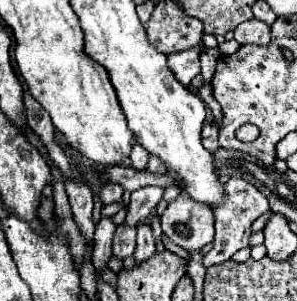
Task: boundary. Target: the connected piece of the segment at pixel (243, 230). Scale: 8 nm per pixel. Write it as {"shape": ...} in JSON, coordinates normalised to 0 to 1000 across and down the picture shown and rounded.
{"shape":[[[774,591],[754,625],[761,625],[768,658],[761,658],[761,671],[754,671],[747,684],[734,684],[734,691],[721,698],[721,718],[727,718],[727,744],[721,744],[721,751],[727,751],[727,777],[721,777],[714,831],[707,831],[707,837],[687,850],[687,864],[680,864],[680,877],[687,877],[694,890],[707,890],[707,884],[721,884],[721,877],[741,877],[741,870],[761,870],[761,864],[781,857],[781,844],[788,844],[795,831],[828,824],[828,817],[835,817],[835,784],[842,784],[842,744],[848,744],[869,718],[896,711],[902,691],[909,691],[896,651],[889,651],[882,638],[869,638],[848,611],[835,611],[835,605],[815,598],[815,591]]]}

